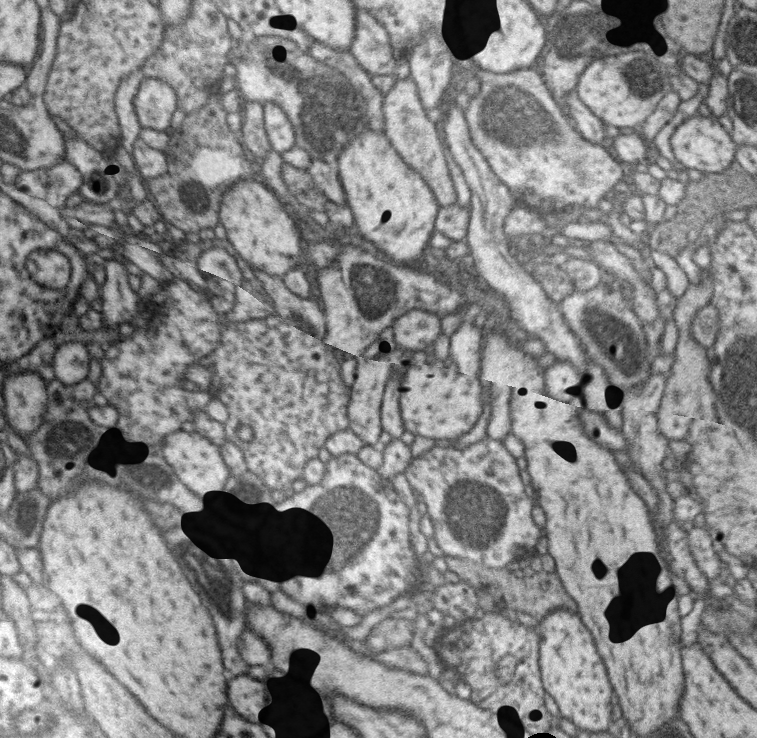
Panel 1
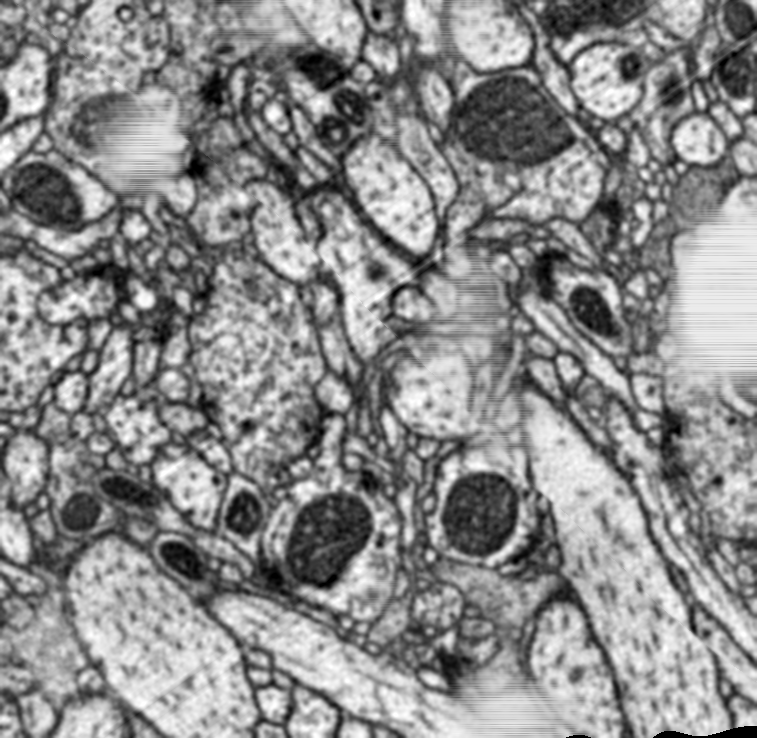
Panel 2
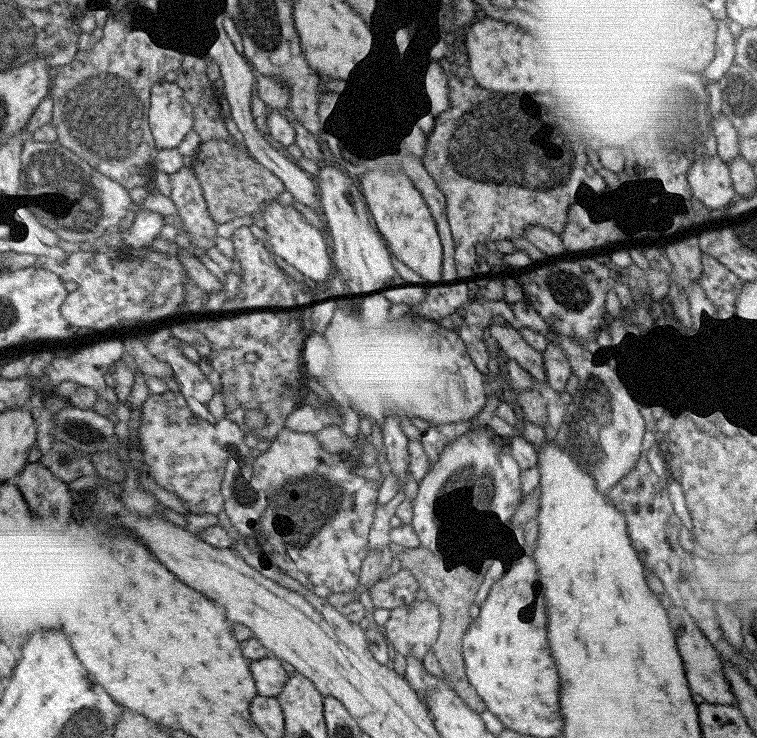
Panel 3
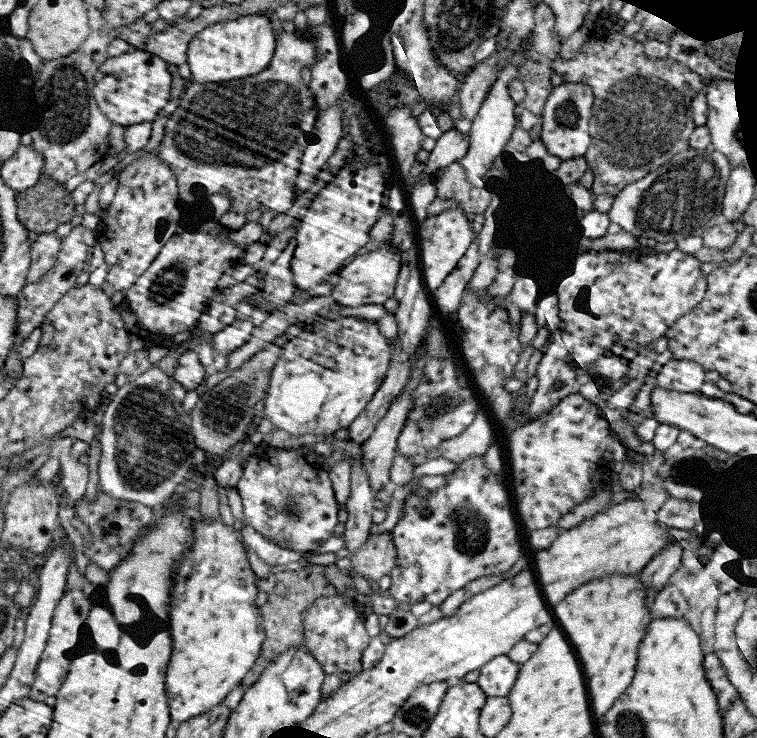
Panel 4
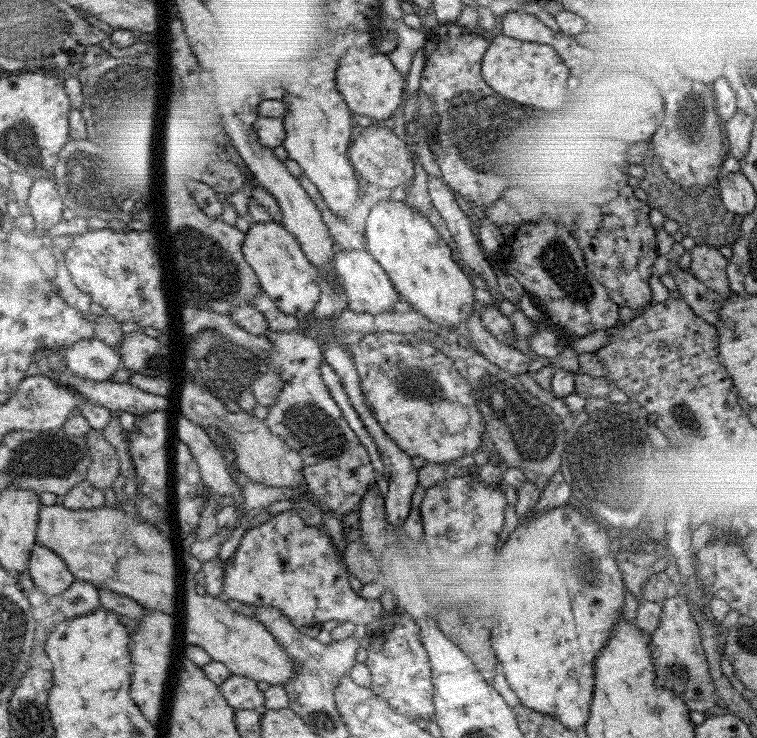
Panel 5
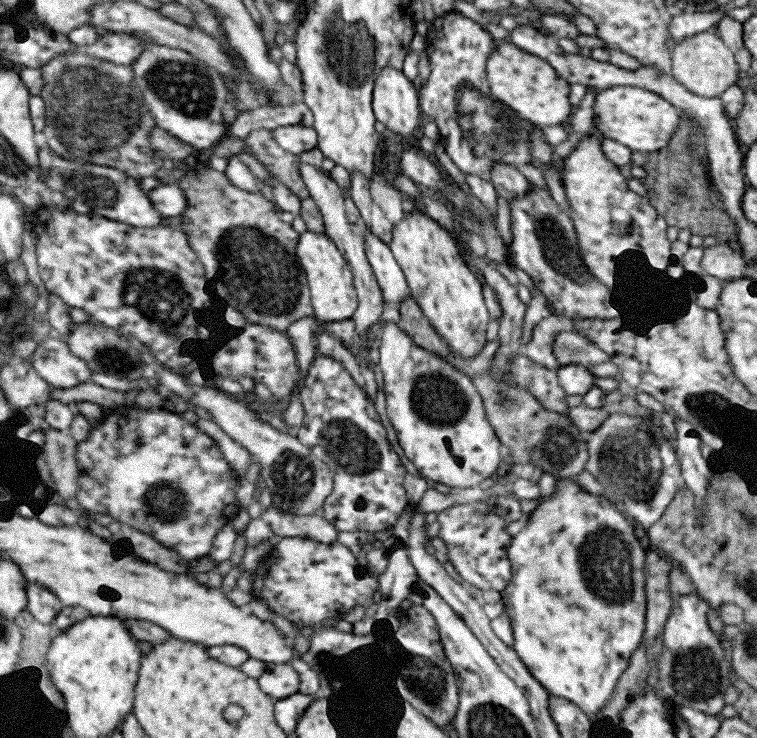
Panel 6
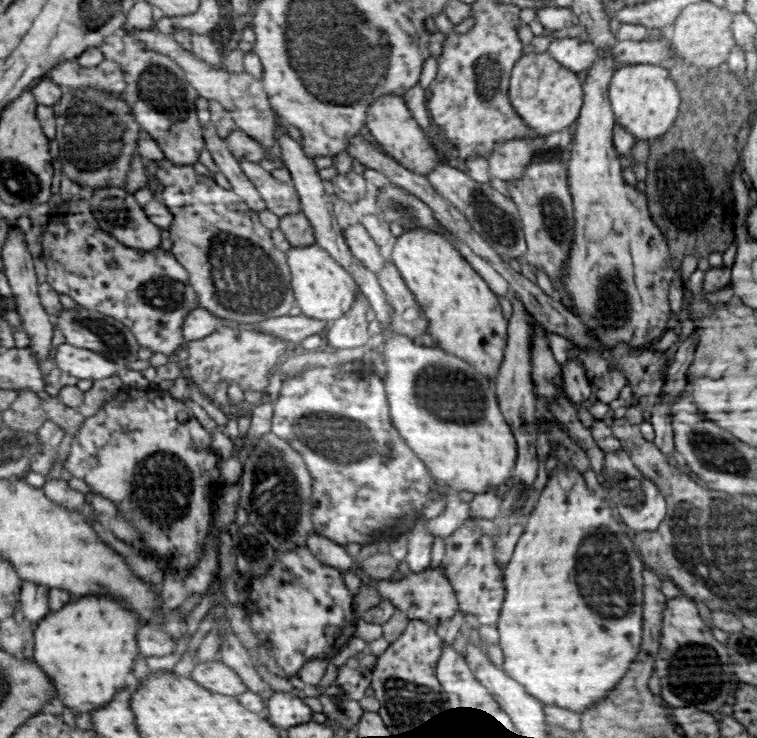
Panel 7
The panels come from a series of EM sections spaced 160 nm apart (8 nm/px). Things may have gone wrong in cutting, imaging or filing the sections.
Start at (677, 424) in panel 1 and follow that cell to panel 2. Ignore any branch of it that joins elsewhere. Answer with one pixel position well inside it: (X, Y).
(647, 389)

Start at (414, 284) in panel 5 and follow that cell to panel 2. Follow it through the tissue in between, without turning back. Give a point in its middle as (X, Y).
(396, 200)

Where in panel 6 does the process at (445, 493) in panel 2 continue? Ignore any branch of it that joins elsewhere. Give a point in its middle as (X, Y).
(472, 531)

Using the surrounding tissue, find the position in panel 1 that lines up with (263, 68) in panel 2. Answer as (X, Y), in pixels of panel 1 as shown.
(264, 85)

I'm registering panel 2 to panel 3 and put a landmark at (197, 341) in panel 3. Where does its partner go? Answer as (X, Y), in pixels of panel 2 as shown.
(202, 392)

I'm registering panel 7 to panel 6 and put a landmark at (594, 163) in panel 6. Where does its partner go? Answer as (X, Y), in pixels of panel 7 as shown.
(603, 157)

